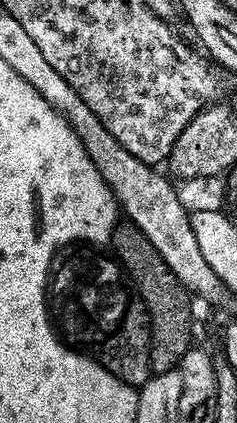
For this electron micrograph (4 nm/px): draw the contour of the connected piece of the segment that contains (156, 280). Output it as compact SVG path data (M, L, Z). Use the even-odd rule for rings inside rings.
M120 225L113 230L110 240L110 248L112 247L113 251L111 254L127 274L128 271L132 274L132 283L140 294L137 295L139 302L143 303L148 311L148 324L152 330L150 361L153 372L170 371L179 364L181 357L187 353L193 342L194 322L191 317L190 294L139 228L133 225L125 226Z

